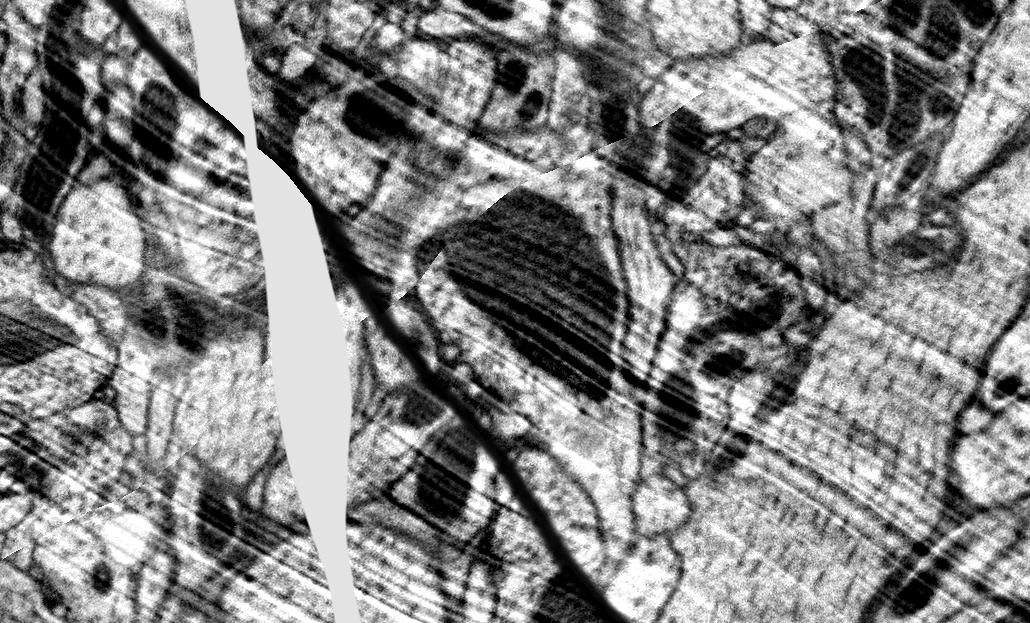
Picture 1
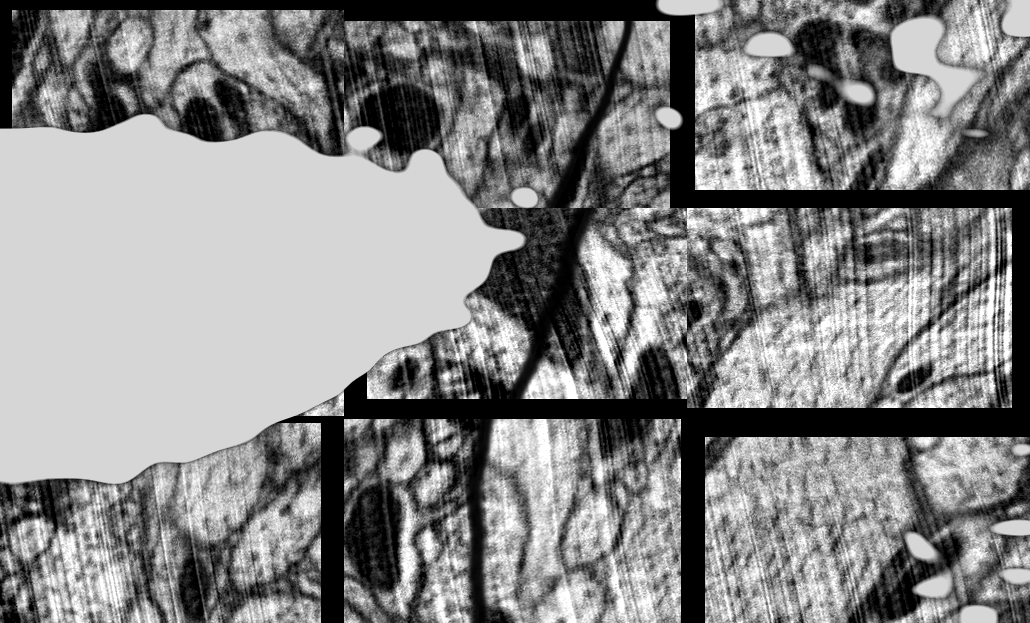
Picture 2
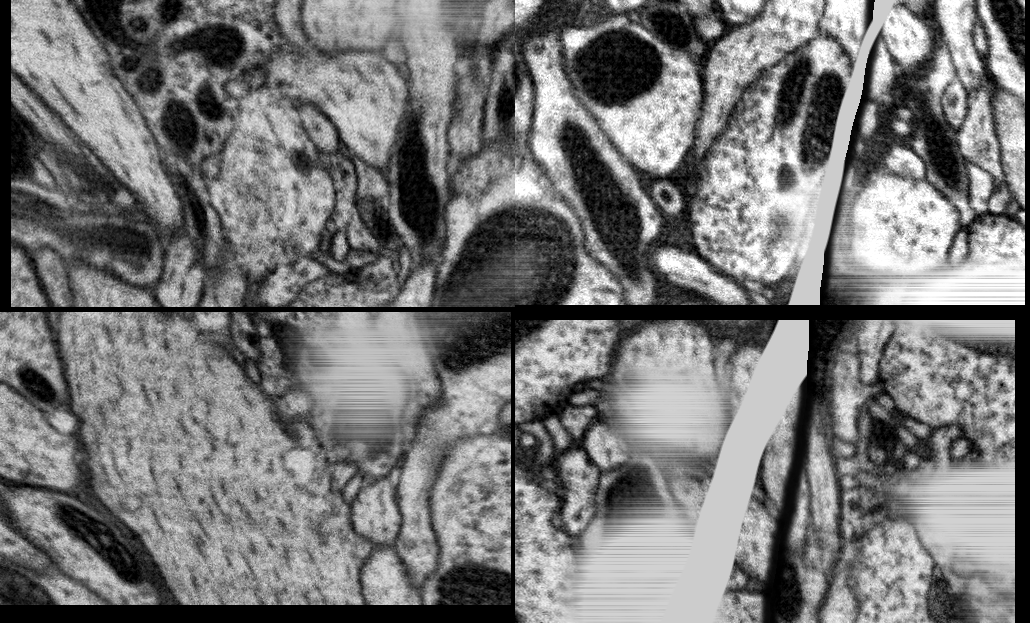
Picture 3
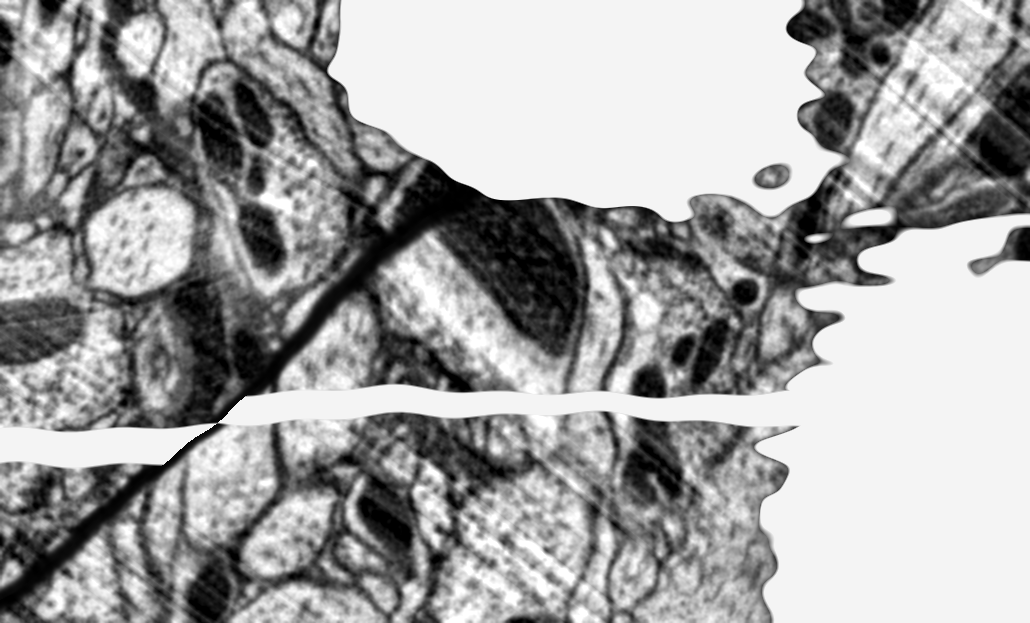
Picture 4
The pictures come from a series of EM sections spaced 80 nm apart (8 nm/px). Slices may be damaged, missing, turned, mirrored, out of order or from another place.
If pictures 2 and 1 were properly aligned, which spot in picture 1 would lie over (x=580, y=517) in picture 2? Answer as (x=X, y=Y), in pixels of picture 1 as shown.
(x=649, y=504)

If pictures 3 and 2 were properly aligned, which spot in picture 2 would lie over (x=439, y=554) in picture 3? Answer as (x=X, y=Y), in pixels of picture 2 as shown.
(x=512, y=595)

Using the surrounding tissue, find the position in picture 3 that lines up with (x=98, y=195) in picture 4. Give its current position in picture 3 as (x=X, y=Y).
(x=953, y=187)

